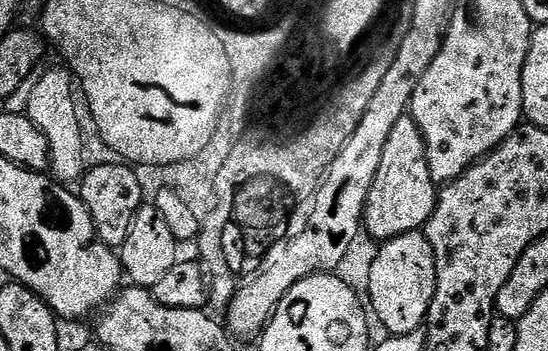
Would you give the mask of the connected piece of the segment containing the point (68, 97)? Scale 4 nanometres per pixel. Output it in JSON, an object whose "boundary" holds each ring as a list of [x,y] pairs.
{"boundary":[[[63,67],[60,68],[52,68],[45,76],[35,77],[36,85],[30,94],[26,115],[32,119],[34,126],[38,126],[38,130],[42,130],[42,134],[46,134],[46,142],[50,146],[48,162],[51,175],[60,182],[76,182],[86,171],[82,162],[82,137],[78,118],[74,118],[74,80]]]}

